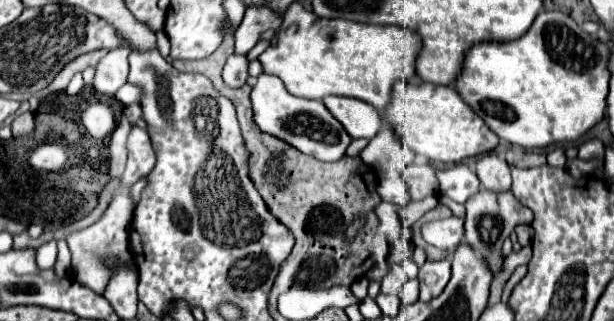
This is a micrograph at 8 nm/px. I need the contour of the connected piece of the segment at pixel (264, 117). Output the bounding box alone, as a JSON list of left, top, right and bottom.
[250,75,350,161]

